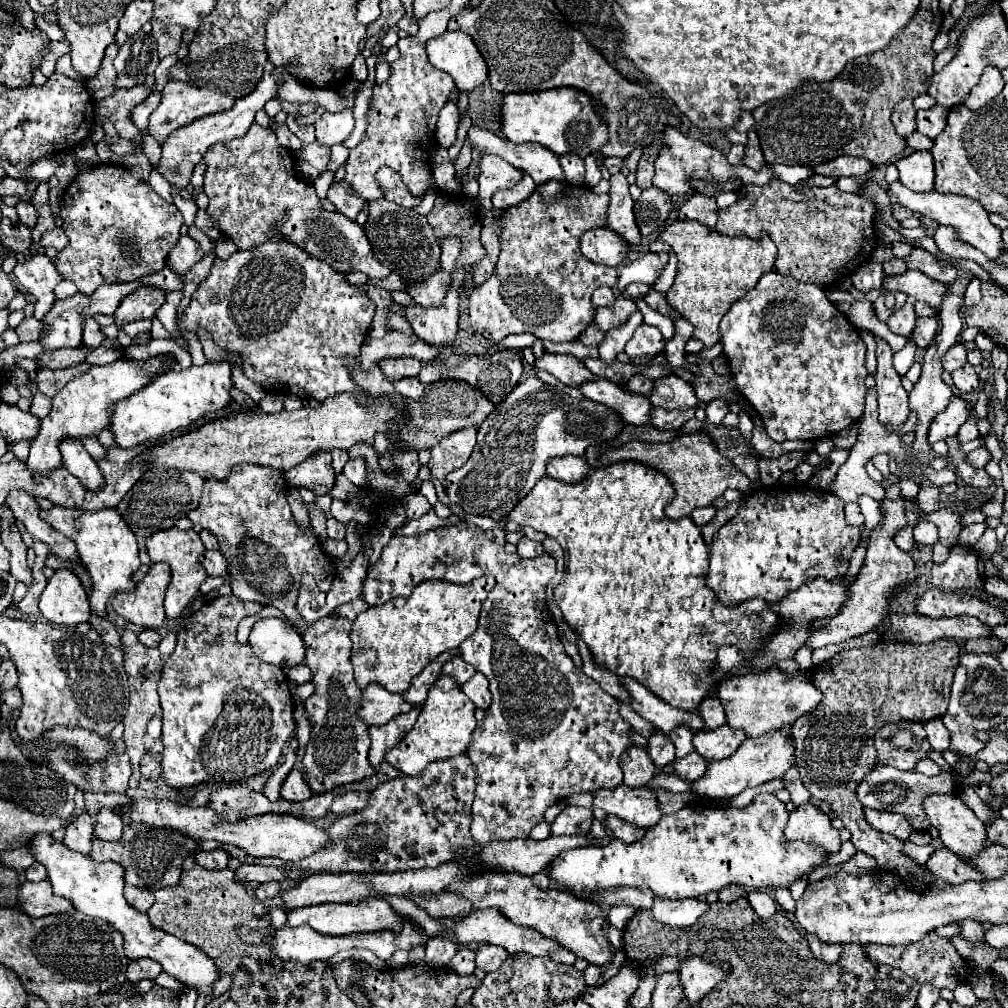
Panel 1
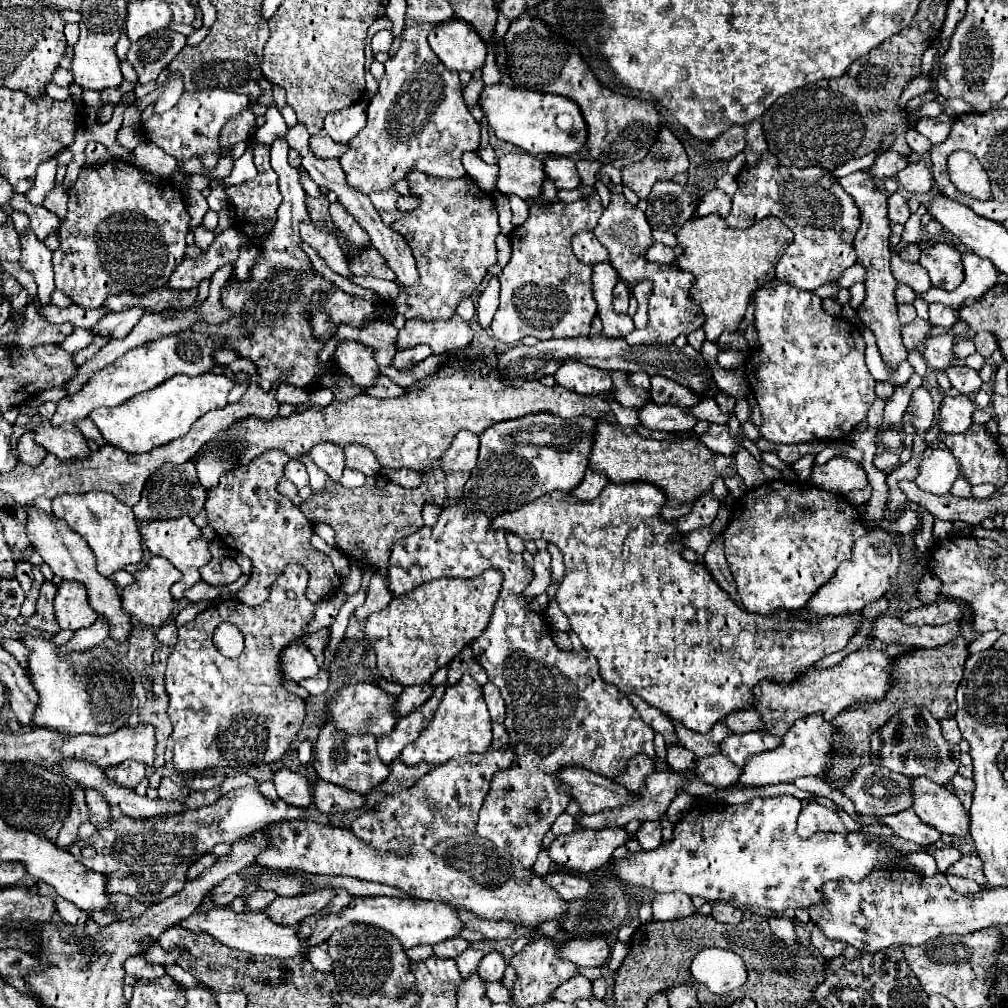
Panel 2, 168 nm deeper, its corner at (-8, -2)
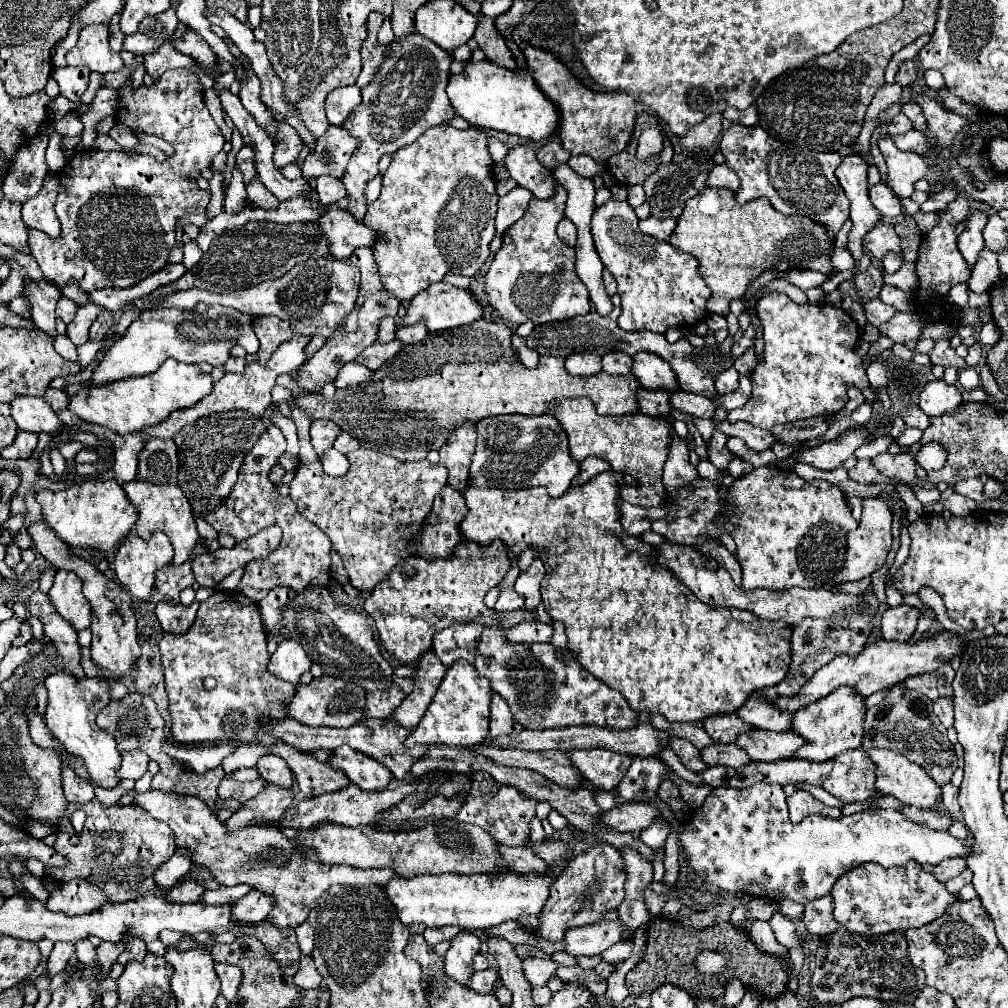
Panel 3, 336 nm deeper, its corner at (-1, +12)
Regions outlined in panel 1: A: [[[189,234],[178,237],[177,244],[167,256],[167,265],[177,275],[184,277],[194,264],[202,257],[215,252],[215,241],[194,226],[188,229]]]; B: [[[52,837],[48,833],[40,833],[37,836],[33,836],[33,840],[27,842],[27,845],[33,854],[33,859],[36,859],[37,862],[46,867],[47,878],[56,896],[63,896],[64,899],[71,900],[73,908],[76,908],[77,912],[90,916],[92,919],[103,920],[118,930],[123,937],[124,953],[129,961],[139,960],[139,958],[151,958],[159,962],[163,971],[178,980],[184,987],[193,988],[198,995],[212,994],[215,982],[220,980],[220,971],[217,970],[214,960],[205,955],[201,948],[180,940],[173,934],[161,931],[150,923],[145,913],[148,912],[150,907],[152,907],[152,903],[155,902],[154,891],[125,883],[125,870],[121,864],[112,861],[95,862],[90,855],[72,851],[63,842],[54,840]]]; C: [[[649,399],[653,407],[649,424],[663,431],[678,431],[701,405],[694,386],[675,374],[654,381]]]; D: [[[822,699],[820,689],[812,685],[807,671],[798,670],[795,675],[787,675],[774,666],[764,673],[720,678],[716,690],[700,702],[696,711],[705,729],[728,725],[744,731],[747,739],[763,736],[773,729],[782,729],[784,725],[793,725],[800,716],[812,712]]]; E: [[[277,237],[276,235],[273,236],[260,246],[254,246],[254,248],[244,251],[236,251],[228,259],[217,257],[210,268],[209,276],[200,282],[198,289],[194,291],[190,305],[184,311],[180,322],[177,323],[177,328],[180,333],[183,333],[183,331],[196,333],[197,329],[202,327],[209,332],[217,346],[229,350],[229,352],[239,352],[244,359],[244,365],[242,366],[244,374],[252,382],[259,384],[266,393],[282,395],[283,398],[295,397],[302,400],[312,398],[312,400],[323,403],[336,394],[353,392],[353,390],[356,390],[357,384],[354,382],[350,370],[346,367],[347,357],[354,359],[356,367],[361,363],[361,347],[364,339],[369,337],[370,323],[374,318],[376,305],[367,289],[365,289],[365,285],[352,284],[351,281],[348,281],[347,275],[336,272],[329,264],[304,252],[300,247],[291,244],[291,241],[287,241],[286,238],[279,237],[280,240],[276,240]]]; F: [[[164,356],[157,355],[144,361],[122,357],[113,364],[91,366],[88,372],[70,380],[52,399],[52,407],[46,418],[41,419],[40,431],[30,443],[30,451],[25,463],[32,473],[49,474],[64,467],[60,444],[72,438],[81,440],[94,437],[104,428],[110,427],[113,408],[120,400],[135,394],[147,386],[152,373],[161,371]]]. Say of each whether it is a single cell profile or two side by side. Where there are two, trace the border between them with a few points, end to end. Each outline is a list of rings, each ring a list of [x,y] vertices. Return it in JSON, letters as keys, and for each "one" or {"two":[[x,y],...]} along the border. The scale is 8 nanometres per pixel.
{"A":{"two":[[188,234],[197,242],[205,254]]},"B":{"two":[[125,883],[123,887],[124,898],[133,907],[145,912]]},"C":{"two":[[653,407],[658,406],[669,410],[694,409]]},"D":{"two":[[712,693],[719,699],[726,724]]},"E":"one","F":"one"}

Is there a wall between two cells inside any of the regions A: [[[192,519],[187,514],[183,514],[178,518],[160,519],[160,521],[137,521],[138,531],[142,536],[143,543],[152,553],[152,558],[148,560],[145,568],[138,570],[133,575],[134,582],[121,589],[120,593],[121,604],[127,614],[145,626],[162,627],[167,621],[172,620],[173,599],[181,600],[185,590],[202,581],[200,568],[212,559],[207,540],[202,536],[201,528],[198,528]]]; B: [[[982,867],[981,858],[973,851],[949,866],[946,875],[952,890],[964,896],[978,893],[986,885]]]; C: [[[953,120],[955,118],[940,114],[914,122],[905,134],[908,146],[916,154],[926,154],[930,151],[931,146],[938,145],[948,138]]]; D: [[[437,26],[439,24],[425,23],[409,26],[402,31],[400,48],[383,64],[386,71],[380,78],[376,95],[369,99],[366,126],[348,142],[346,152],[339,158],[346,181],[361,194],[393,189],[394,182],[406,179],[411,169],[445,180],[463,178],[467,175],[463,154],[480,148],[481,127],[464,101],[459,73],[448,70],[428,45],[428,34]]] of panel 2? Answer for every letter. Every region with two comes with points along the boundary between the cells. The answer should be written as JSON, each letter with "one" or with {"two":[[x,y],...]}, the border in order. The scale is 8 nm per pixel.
{"A":{"two":[[152,555],[164,557],[180,572],[180,577],[169,589],[170,595],[173,598]]},"B":{"two":[[946,874],[968,877],[980,887]]},"C":{"two":[[911,126],[921,133],[932,145]]},"D":"one"}

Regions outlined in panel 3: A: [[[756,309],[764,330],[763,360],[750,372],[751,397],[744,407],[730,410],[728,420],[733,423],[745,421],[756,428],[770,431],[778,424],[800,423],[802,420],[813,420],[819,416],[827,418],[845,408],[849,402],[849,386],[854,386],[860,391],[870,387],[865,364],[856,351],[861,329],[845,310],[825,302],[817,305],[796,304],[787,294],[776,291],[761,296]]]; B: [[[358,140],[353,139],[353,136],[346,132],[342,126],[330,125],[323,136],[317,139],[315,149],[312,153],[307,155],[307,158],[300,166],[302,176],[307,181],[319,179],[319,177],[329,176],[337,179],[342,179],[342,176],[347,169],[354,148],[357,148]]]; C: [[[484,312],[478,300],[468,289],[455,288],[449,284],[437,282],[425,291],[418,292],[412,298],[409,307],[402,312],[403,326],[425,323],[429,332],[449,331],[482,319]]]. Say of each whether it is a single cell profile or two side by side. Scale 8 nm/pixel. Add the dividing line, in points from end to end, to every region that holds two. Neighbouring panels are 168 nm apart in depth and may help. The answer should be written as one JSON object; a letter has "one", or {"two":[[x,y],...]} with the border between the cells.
{"A":"one","B":"one","C":"one"}

